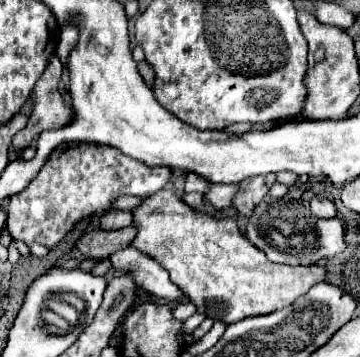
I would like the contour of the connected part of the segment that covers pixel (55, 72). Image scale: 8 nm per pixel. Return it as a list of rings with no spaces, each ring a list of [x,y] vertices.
[[[57,53],[49,59],[45,73],[39,77],[39,83],[33,87],[33,105],[27,117],[25,133],[33,135],[33,139],[45,129],[59,129],[61,125],[69,123],[71,109],[63,103],[59,95],[58,85],[61,80],[63,65]]]

